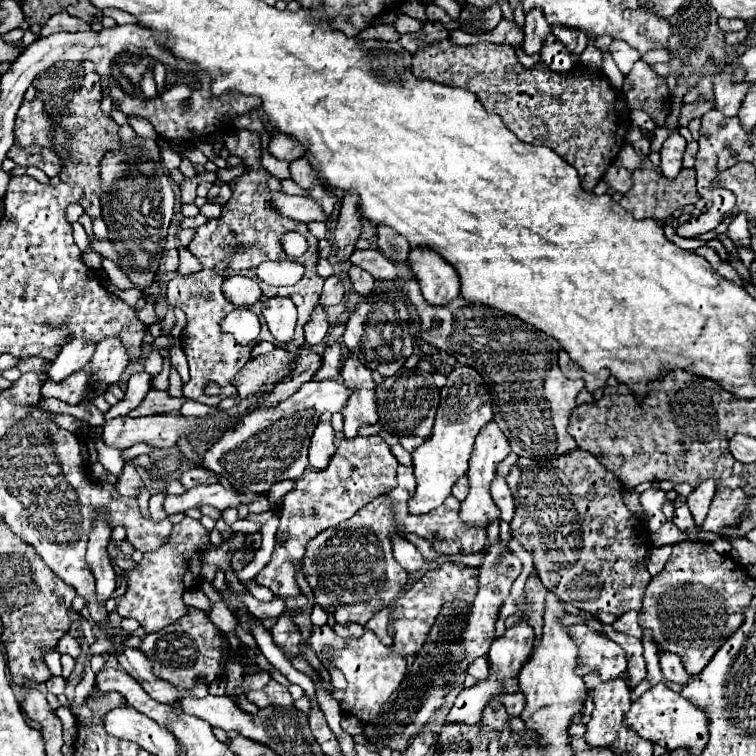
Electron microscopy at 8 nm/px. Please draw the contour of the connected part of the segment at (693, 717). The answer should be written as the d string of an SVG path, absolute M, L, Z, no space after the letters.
M659 681L657 685L647 689L637 701L633 701L631 709L627 711L625 725L633 727L639 733L639 737L659 743L669 751L679 747L691 747L691 751L699 753L705 749L709 741L707 711L703 711L701 707L695 707L691 701L683 699L681 693L675 693L673 689L669 689L665 681Z

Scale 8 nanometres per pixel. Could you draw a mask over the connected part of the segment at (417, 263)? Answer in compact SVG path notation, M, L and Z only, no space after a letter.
M411 249L407 261L413 267L425 301L431 305L447 305L461 295L459 275L437 253L427 249Z

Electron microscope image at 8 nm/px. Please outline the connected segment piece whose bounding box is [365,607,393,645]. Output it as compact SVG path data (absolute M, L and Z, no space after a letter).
M385 607L385 609L381 609L379 613L375 613L367 623L365 623L365 629L371 629L371 631L375 631L377 635L379 635L379 639L383 639L383 643L393 643L393 639L387 635L387 621L389 621L389 617L391 617L392 609L389 607Z

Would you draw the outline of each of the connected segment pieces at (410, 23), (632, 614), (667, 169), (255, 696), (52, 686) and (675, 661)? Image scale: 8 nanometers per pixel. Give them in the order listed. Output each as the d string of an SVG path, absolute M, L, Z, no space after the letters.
M401 15L393 25L403 35L403 33L415 33L415 31L419 31L425 25L425 21L417 21L417 19L409 17L409 15Z
M629 611L629 613L621 615L613 623L613 629L615 631L621 631L621 633L627 633L627 635L635 635L635 637L641 637L643 635L643 627L639 623L639 613L637 611Z
M675 131L667 137L667 141L661 147L661 173L669 179L677 177L681 171L681 159L685 151L685 139Z
M269 681L263 689L249 691L247 699L255 703L257 707L269 707L269 705L281 705L281 707L293 707L293 697L287 691L287 687L279 687L277 681Z
M51 677L51 679L47 679L43 685L45 685L45 689L47 689L47 693L53 693L53 695L59 695L59 693L63 693L65 691L65 679L63 677Z
M661 651L659 653L659 661L661 661L661 671L663 677L667 681L675 681L675 683L687 683L687 671L681 663L681 659L675 653L669 651Z

